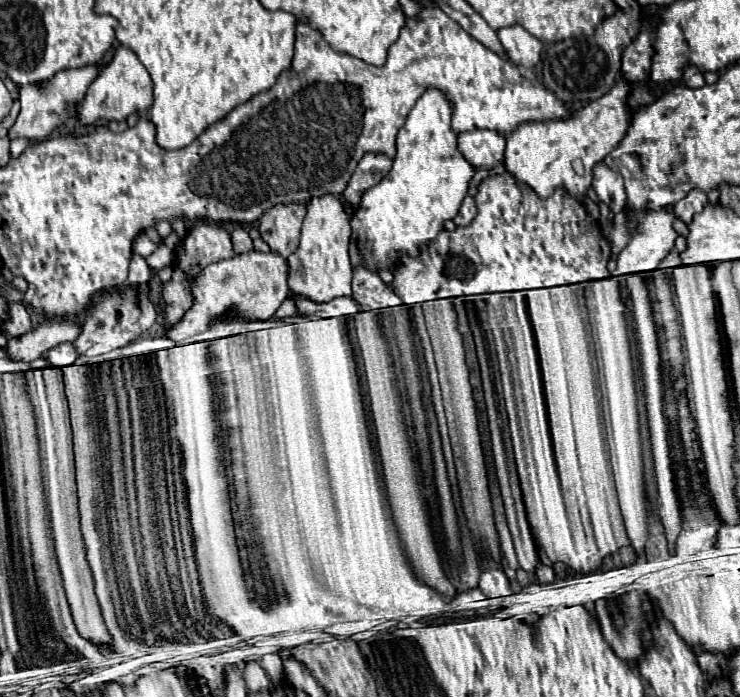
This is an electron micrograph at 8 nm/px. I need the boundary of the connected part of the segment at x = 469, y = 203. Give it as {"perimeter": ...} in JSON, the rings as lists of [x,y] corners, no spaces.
{"perimeter":[[[466,196],[459,208],[458,214],[454,218],[456,226],[466,226],[470,224],[477,214],[477,207],[472,196]]]}

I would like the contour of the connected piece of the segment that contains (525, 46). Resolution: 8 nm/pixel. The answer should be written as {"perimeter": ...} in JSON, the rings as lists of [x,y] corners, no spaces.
{"perimeter":[[[520,24],[500,28],[496,30],[496,34],[512,64],[532,68],[540,60],[542,42],[534,38],[530,32],[526,32]]]}

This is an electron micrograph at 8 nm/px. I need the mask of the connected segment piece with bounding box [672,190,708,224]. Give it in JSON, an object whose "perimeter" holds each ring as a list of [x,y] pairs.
{"perimeter":[[[690,190],[690,194],[686,198],[682,198],[680,202],[676,202],[672,206],[672,212],[680,220],[684,220],[686,224],[690,224],[692,222],[692,216],[698,214],[698,212],[702,212],[706,204],[708,204],[708,196],[702,190]]]}

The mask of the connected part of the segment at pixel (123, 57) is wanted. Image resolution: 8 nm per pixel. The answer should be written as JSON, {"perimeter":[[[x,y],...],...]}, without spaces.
{"perimeter":[[[116,46],[114,58],[110,64],[100,68],[98,78],[90,84],[84,100],[78,106],[78,118],[82,124],[94,124],[98,120],[126,120],[130,114],[144,114],[152,102],[152,78],[144,64],[138,60],[138,56],[126,48],[126,46]]]}

